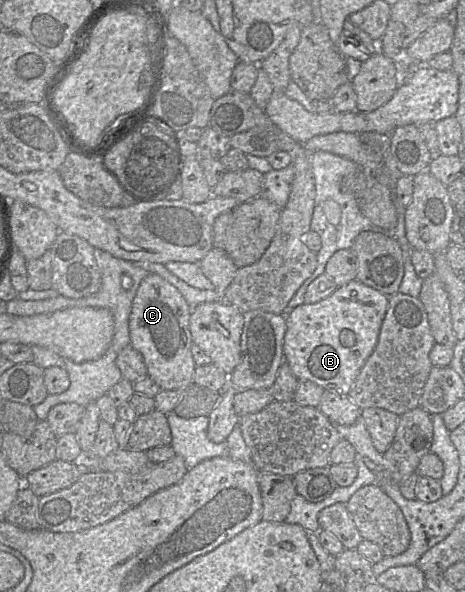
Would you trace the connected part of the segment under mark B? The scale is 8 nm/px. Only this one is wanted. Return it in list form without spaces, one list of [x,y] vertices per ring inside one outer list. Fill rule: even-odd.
[[[353,280],[317,303],[303,303],[289,309],[286,315],[284,361],[299,381],[312,381],[324,390],[348,396],[377,346],[388,306],[387,295]]]

